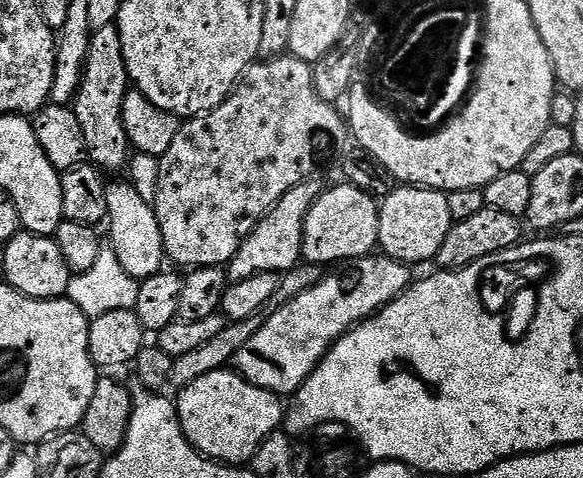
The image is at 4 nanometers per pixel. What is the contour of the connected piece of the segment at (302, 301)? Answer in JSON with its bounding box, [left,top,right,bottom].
[234,256,412,396]

